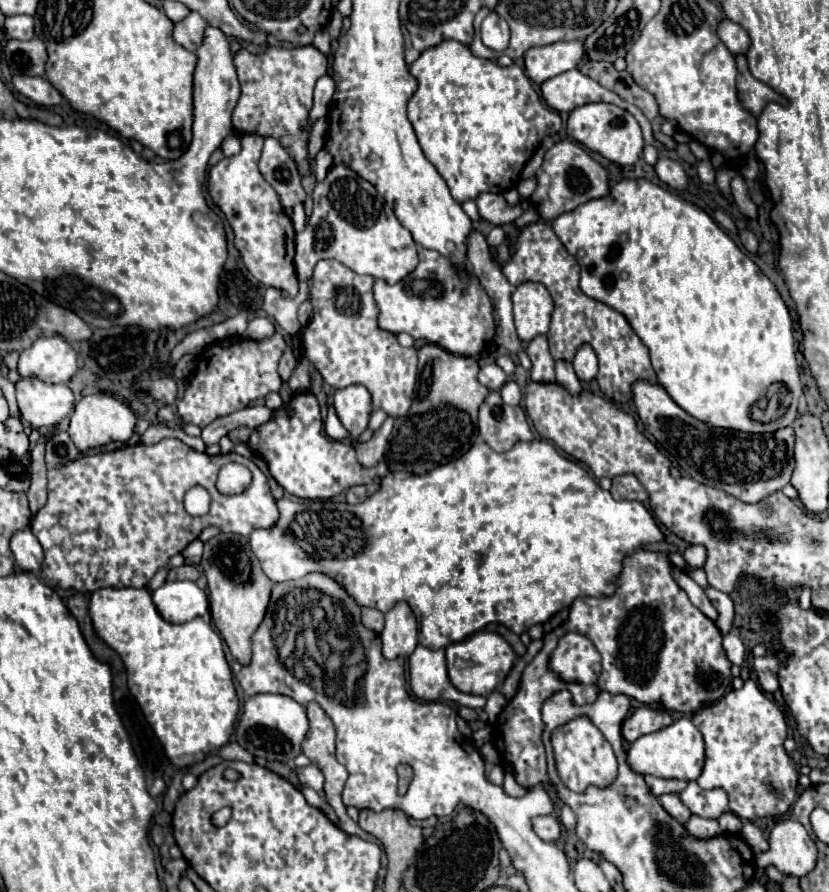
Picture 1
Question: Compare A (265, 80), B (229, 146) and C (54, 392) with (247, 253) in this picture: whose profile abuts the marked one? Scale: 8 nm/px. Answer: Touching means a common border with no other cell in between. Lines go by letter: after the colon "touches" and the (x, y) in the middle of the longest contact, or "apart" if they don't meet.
A: touches (253, 133)
B: touches (240, 151)
C: apart

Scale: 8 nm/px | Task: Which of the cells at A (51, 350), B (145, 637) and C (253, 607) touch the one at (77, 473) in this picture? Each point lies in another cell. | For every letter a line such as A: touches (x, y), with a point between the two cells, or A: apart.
A: apart
B: touches (118, 587)
C: touches (235, 533)

